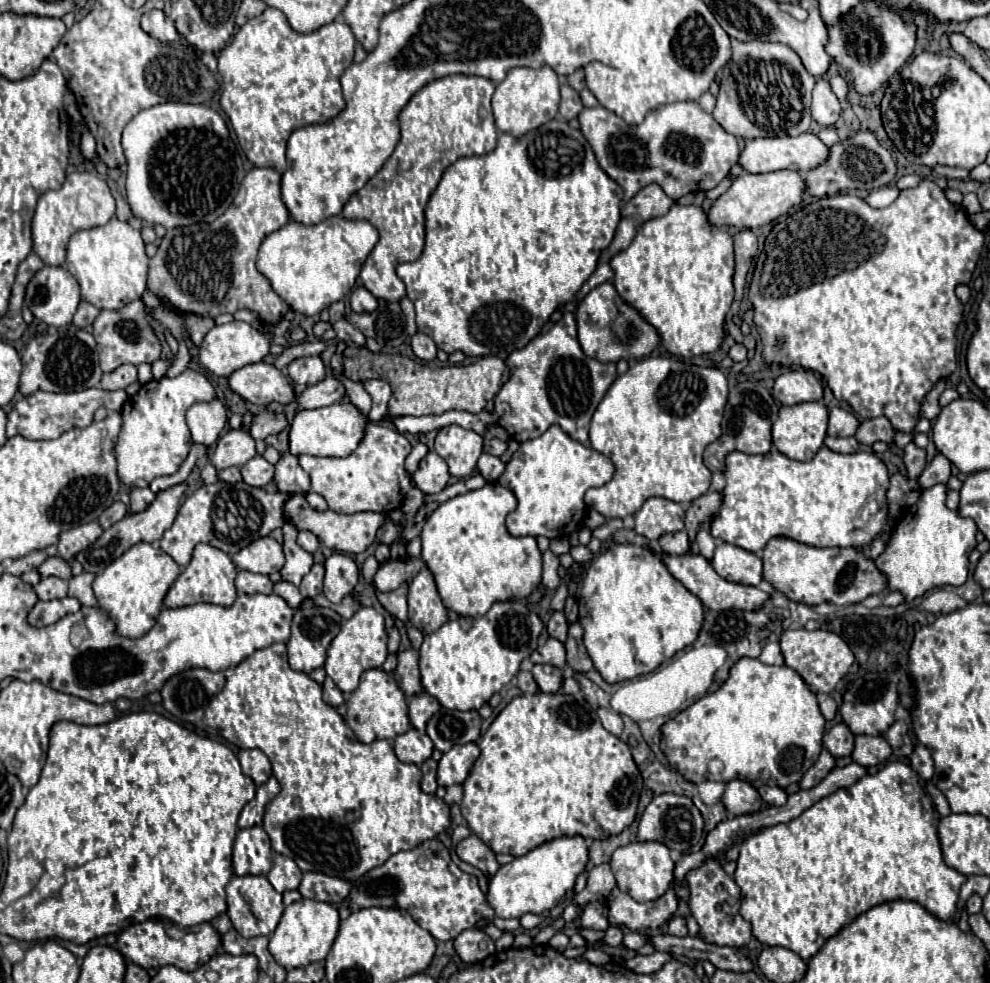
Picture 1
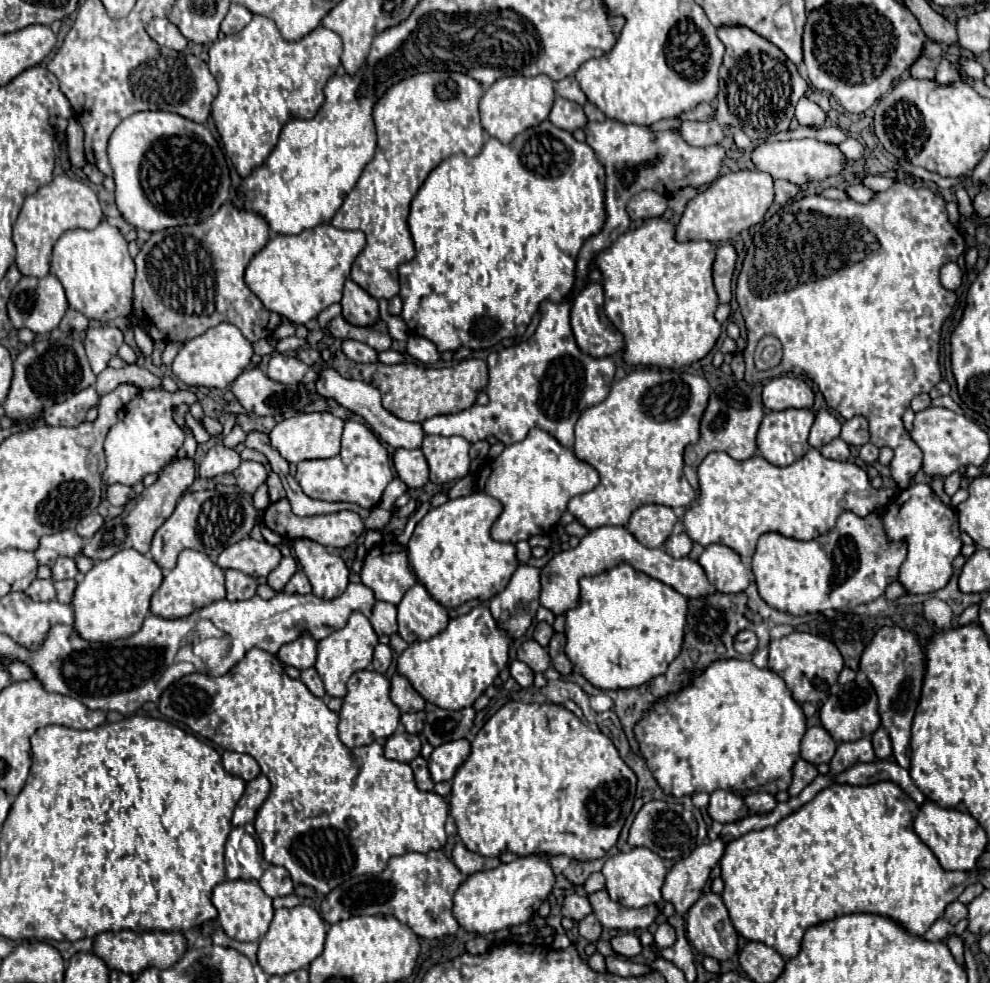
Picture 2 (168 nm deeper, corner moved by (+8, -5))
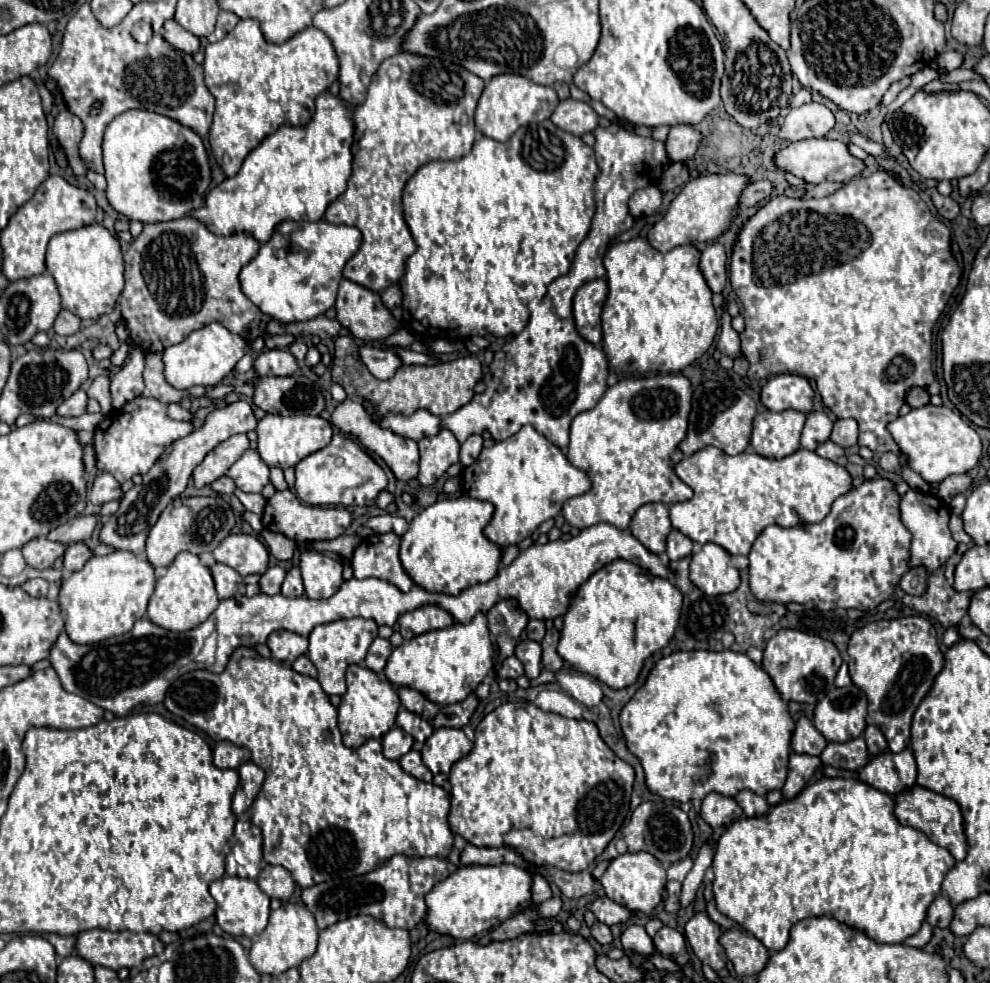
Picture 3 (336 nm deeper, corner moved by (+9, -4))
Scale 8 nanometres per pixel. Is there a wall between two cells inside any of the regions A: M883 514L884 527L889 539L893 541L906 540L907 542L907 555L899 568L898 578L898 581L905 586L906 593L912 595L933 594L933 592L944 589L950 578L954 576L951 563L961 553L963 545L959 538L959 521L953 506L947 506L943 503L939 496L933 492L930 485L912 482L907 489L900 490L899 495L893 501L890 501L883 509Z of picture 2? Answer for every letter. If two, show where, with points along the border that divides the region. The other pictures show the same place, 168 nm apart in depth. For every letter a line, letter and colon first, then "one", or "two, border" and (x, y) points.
A: one

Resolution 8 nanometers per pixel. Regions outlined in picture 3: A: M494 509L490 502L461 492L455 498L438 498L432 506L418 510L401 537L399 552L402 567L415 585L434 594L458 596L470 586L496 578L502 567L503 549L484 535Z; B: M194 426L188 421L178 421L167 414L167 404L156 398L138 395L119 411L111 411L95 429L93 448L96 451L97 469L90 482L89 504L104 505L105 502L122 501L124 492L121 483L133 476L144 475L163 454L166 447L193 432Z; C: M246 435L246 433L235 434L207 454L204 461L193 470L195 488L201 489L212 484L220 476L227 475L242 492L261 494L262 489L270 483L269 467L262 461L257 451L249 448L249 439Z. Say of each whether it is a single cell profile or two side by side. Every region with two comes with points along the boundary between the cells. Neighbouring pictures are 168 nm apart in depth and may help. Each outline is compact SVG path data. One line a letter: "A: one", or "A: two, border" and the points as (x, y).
A: one
B: two, border (97, 472), (106, 471), (120, 483)
C: two, border (248, 447), (233, 462), (227, 470), (227, 474)

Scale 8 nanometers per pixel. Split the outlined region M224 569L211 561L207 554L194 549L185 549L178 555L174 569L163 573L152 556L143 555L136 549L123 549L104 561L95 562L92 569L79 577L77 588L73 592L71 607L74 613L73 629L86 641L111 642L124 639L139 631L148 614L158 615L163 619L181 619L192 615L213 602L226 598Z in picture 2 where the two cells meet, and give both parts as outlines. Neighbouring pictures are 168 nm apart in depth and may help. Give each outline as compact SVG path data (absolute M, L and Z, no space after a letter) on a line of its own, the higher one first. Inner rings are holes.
M123 549L104 561L95 562L92 569L79 577L77 588L73 592L71 607L74 613L73 629L86 641L90 642L111 642L117 639L124 639L139 631L145 617L150 614L150 600L153 593L161 586L164 573L159 565L153 561L152 556L143 555L136 549Z
M185 549L178 555L174 569L164 573L163 582L150 600L150 614L163 619L181 619L192 615L213 602L226 598L224 569L211 561L207 554Z

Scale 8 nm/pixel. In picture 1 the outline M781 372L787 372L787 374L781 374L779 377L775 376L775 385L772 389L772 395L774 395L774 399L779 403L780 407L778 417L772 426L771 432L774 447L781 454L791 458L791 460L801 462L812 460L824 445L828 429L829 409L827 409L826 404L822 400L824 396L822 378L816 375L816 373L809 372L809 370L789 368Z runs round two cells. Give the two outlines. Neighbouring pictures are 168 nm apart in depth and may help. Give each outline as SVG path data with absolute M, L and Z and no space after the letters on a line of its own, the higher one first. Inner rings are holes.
M789 368L785 371L787 374L781 374L781 376L775 376L775 385L773 386L772 395L774 399L779 403L779 405L794 405L803 402L812 402L812 401L822 401L823 393L823 384L822 378L820 376L809 372L809 370L794 370Z
M824 401L803 402L794 405L779 405L780 410L772 426L772 440L776 450L791 460L812 460L824 445L827 435L829 409Z

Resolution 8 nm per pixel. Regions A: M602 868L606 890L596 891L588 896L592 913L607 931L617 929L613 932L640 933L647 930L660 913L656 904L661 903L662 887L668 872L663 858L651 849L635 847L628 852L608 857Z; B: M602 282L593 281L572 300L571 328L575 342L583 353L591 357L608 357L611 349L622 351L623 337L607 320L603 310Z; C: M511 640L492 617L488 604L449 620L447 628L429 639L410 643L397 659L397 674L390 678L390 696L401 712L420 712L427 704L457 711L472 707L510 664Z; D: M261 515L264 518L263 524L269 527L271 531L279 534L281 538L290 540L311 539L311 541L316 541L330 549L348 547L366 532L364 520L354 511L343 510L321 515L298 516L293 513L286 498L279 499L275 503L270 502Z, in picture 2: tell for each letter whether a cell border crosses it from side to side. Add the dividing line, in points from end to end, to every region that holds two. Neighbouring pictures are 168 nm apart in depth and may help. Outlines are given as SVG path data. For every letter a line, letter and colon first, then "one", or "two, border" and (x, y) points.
A: two, border (606, 890), (611, 899), (625, 906), (639, 907), (646, 904), (655, 904)
B: one
C: two, border (397, 674), (402, 674), (427, 703)
D: one

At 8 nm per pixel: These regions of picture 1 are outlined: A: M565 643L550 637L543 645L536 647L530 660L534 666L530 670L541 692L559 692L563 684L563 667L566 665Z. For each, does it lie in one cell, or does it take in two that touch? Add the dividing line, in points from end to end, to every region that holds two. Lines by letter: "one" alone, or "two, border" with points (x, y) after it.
A: two, border (534, 665), (547, 663), (561, 669)

